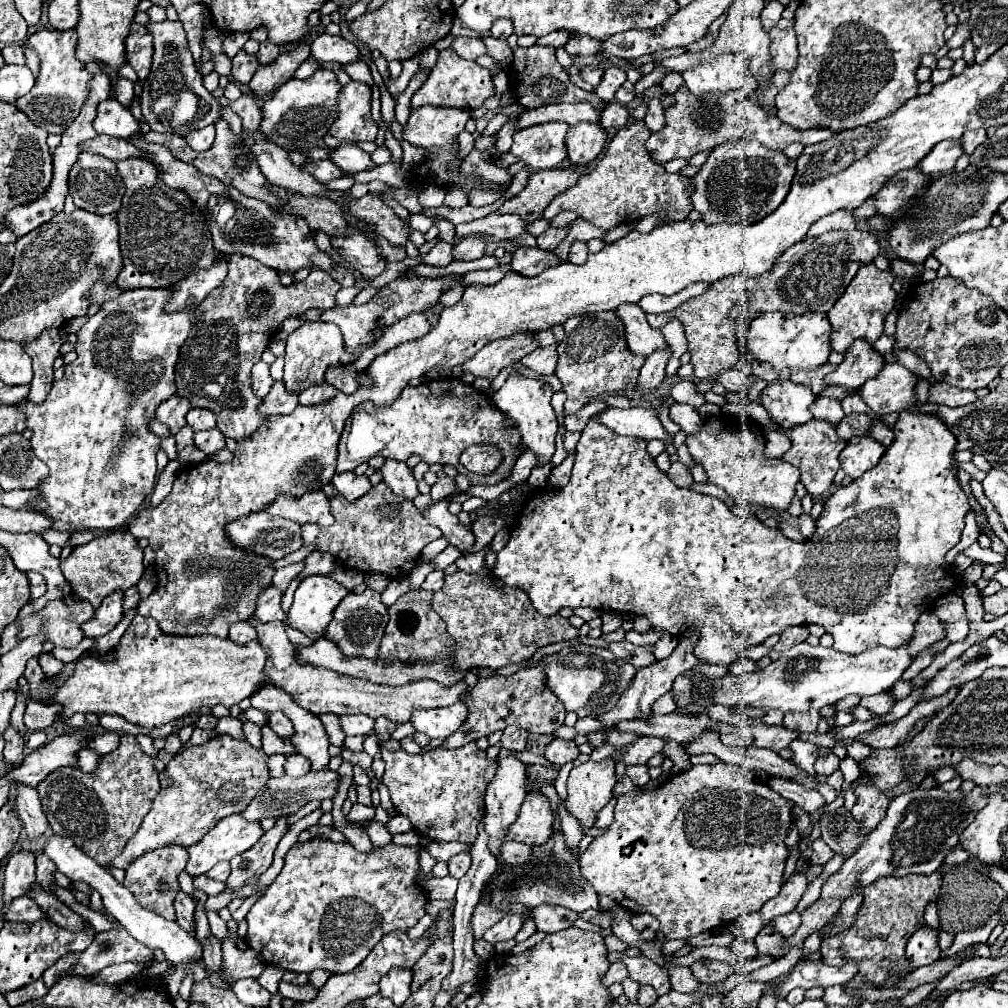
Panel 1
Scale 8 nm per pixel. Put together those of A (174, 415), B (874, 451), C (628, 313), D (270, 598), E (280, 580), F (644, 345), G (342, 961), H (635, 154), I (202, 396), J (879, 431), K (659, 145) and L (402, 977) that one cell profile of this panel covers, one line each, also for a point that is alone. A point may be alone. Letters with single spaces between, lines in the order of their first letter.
A
B
C F
D
E
G
H
I
J
K
L

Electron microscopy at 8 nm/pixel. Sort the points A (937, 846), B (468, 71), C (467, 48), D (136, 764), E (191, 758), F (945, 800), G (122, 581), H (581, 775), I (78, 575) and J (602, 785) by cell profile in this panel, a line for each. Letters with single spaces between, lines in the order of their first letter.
A F
B
C
D
E
G I
H J

